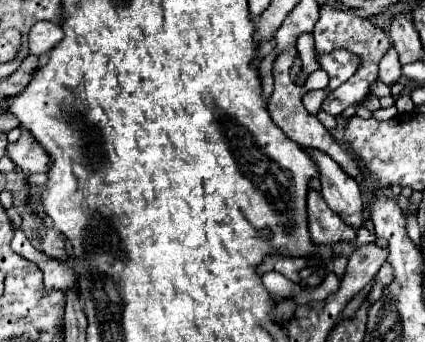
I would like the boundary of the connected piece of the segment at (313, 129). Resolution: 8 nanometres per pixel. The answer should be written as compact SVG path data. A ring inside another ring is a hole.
M289 49L289 51L285 51L285 63L279 63L279 61L277 61L277 67L275 67L275 71L273 71L273 73L275 73L275 89L273 89L273 95L271 95L269 105L267 105L269 115L273 117L275 125L281 127L283 133L285 133L291 141L295 141L295 143L299 143L299 145L303 145L303 147L313 147L313 149L325 151L327 155L331 155L331 159L335 159L335 161L345 169L345 173L349 173L349 175L355 177L355 179L361 179L361 171L359 171L359 167L357 167L353 155L349 155L349 151L347 151L345 147L341 147L339 143L335 143L333 137L329 135L329 131L317 121L317 117L311 115L311 113L305 109L305 105L303 105L303 101L301 101L301 99L303 99L303 87L295 85L295 83L289 79L289 71L287 71L287 69L291 67L295 55L297 55L297 51L295 51L295 49Z

